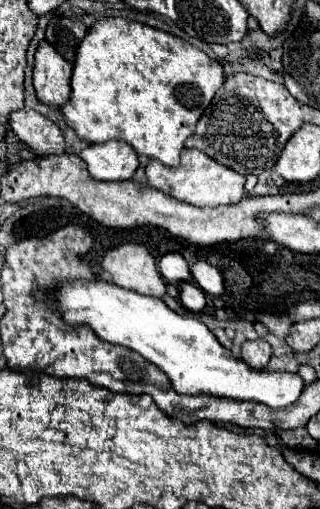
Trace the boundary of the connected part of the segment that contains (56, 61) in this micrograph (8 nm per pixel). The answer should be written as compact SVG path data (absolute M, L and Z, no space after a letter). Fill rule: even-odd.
M48 42L36 50L34 62L34 90L36 98L52 110L60 110L70 96L72 64L66 62Z

